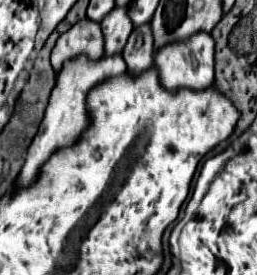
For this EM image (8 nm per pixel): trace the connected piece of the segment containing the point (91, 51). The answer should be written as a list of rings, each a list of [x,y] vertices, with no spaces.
[[[90,19],[78,21],[66,33],[62,33],[60,39],[56,41],[56,45],[52,49],[54,73],[58,75],[66,61],[70,61],[74,57],[80,57],[80,55],[84,55],[92,61],[102,59],[102,55],[104,55],[100,25],[90,21]]]

